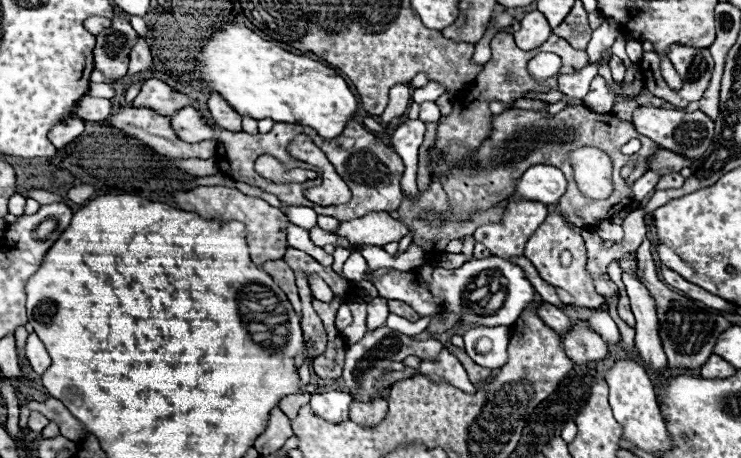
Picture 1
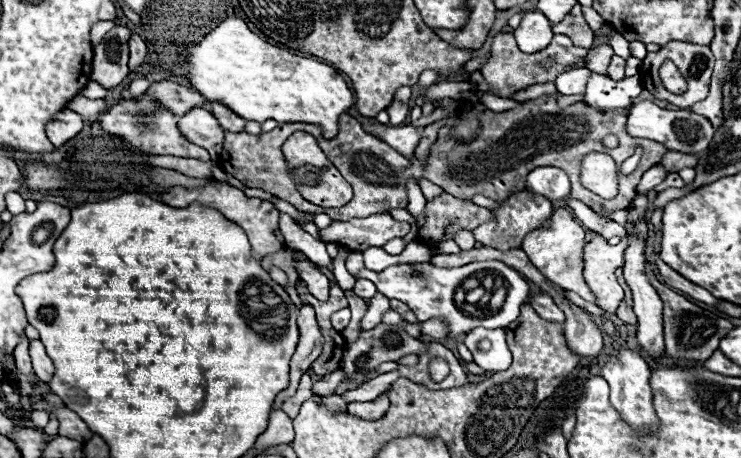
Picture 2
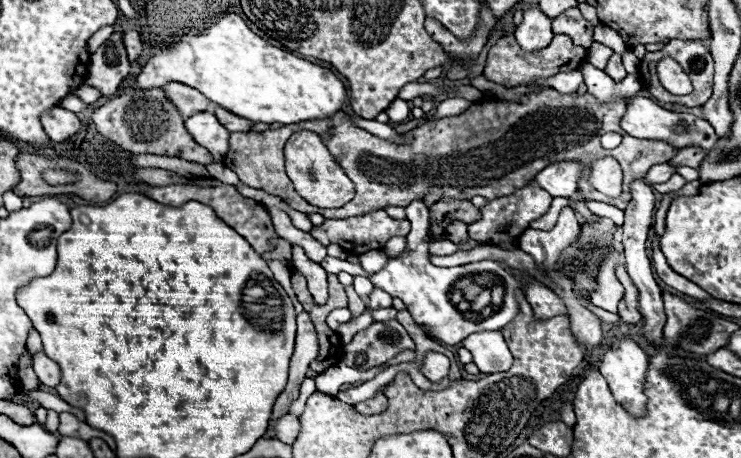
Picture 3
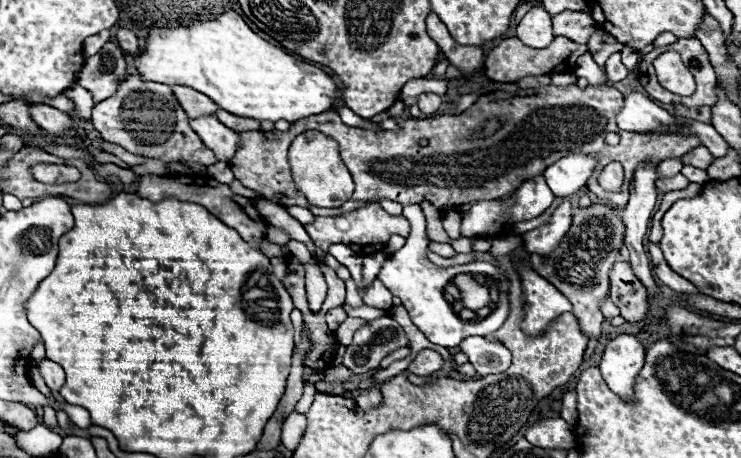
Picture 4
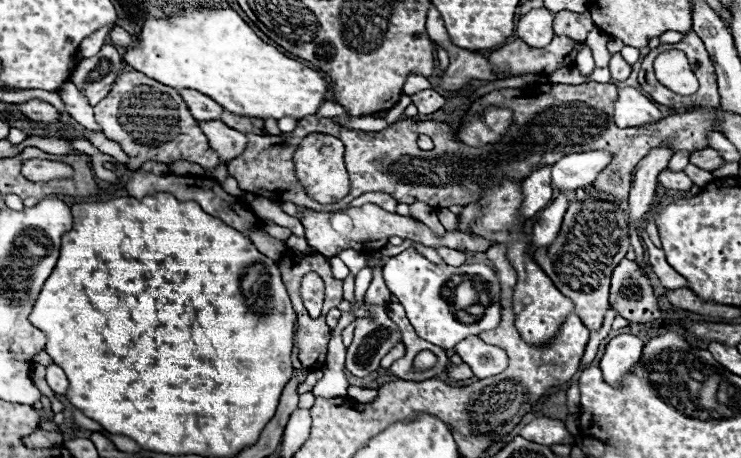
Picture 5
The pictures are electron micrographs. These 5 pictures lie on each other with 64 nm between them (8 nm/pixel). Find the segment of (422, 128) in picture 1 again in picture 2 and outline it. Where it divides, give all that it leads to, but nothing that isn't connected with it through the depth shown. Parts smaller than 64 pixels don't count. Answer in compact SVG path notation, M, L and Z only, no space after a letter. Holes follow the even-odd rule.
M372 124L372 134L376 134L380 140L390 144L394 150L398 150L402 156L408 160L414 158L414 148L418 146L422 138L422 128L420 126L384 126L384 124ZM406 180L406 190L408 190L408 208L406 210L416 218L416 224L420 226L426 198L422 196L422 192L420 192L420 188L418 188L418 184L414 180Z

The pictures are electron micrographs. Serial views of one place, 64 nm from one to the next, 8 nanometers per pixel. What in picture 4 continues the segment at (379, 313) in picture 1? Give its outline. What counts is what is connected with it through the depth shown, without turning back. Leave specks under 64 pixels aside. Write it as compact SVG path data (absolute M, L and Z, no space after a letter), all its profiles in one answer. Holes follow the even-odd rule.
M374 280L364 294L364 304L370 304L374 308L390 308L392 306L392 296L386 288L382 288L382 284L378 280ZM346 318L335 331L338 342L344 346L350 345L353 341L354 332L356 332L360 326L364 326L364 324L366 324L366 320L362 320L362 318L354 318L354 320L347 320Z

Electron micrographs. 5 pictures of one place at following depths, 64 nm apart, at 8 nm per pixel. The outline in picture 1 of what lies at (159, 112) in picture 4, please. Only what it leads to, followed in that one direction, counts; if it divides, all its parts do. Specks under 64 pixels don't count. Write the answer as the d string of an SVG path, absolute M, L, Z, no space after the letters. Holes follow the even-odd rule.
M124 106L120 108L116 114L112 114L110 118L110 124L124 130L126 134L130 134L132 138L140 140L142 144L150 146L152 150L156 150L158 154L164 154L164 156L170 156L170 158L212 158L214 156L214 150L218 146L218 142L210 142L206 140L204 144L186 144L182 142L174 130L170 128L170 118L168 116L160 116L156 112L152 112L150 108L132 108L132 106Z

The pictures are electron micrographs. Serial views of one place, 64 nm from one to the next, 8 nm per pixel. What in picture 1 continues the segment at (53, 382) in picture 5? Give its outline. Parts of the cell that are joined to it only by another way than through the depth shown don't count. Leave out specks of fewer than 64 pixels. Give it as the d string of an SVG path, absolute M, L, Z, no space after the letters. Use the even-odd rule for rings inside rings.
M28 334L24 352L26 352L26 358L28 358L32 370L36 374L44 374L44 370L50 366L50 356L48 356L44 344L38 340L36 334Z

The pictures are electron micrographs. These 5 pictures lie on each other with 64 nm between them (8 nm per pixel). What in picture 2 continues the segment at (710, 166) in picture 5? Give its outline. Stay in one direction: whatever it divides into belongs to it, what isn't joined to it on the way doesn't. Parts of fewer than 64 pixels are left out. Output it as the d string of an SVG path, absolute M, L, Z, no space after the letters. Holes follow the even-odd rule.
M668 150L666 156L662 156L660 166L668 168L668 172L678 172L682 168L694 168L696 162L698 162L698 156L694 156L694 154L682 154L682 152Z

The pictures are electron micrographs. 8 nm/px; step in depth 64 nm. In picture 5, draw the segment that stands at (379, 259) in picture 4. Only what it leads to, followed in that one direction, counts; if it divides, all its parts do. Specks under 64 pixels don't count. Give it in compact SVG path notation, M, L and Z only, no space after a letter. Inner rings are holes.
M368 264L366 268L362 268L362 270L358 272L358 276L356 276L356 302L352 304L354 308L358 308L358 306L364 304L364 294L366 294L366 290L368 290L368 286L370 286L372 272L374 272L374 266L372 266L372 264Z

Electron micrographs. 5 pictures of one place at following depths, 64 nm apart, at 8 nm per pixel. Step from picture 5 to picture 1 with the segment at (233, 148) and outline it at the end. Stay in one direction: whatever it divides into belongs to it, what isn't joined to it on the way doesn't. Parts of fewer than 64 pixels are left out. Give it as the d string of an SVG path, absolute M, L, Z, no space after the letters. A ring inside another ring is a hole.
M192 106L180 108L178 112L174 112L170 116L170 122L172 122L172 130L176 132L176 136L184 142L196 144L202 140L216 140L218 138L218 130L212 130L212 126Z

